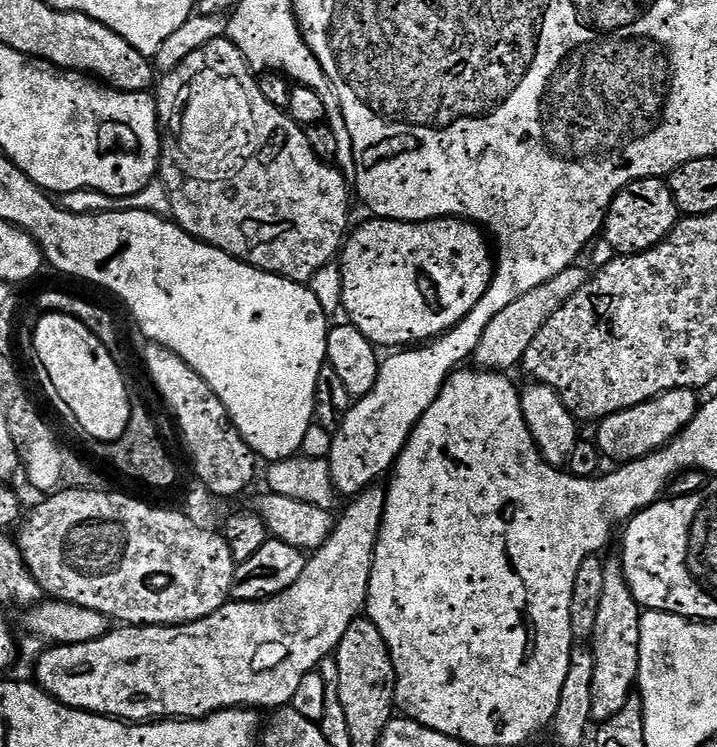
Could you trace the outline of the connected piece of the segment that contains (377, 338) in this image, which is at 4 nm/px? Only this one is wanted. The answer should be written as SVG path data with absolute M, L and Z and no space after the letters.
M372 218L369 221L369 224L362 225L357 232L355 229L347 237L342 249L342 259L339 261L339 266L342 282L344 283L344 289L342 290L342 298L344 299L343 315L348 315L345 316L347 323L354 325L362 334L366 334L366 338L371 344L377 345L381 349L388 348L384 350L403 350L413 342L431 342L437 336L443 336L451 328L456 327L458 322L462 322L462 318L469 316L478 306L480 299L487 294L488 285L492 283L494 256L490 251L489 237L477 225L455 218L427 220L425 224L407 224L401 220L381 220L379 218Z

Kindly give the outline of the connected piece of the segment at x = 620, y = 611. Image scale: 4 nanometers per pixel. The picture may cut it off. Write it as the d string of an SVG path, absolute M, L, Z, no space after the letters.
M619 559L604 564L602 596L590 637L594 654L594 686L590 701L592 719L603 722L634 694L640 675L640 618L642 609L624 577L624 565Z

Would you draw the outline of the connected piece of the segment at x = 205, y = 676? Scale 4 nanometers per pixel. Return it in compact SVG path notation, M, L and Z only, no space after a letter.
M371 486L364 489L351 502L352 505L344 512L344 517L335 521L332 536L322 547L308 556L308 564L302 570L302 578L290 586L290 590L282 590L282 594L268 596L265 600L237 600L223 604L213 616L207 616L198 621L181 624L180 627L129 627L116 626L102 638L82 642L81 644L62 644L49 647L49 652L40 656L36 664L36 676L41 688L49 692L55 700L67 704L69 708L80 708L84 712L95 712L97 716L110 716L125 722L151 722L165 718L179 718L182 720L202 720L204 717L221 712L227 708L250 708L253 710L275 710L291 705L294 698L294 690L298 690L302 678L306 674L317 671L324 659L335 653L338 642L342 642L342 634L346 634L350 622L354 622L365 611L368 603L368 587L370 586L370 574L374 562L374 550L378 542L380 527L384 525L384 507L386 506L386 492L383 487Z

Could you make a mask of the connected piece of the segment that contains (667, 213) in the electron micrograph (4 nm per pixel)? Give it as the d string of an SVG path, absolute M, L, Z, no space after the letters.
M653 178L651 180L635 180L629 184L612 200L612 206L608 211L608 218L604 221L603 239L608 239L608 244L620 254L635 254L646 252L655 244L661 244L665 238L672 233L678 223L678 209L672 197L672 191L668 189L663 179Z

